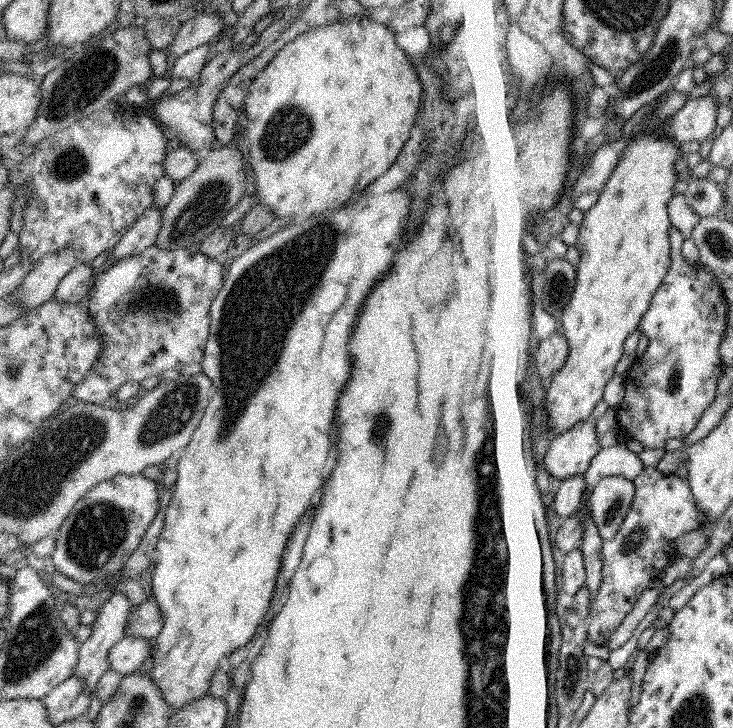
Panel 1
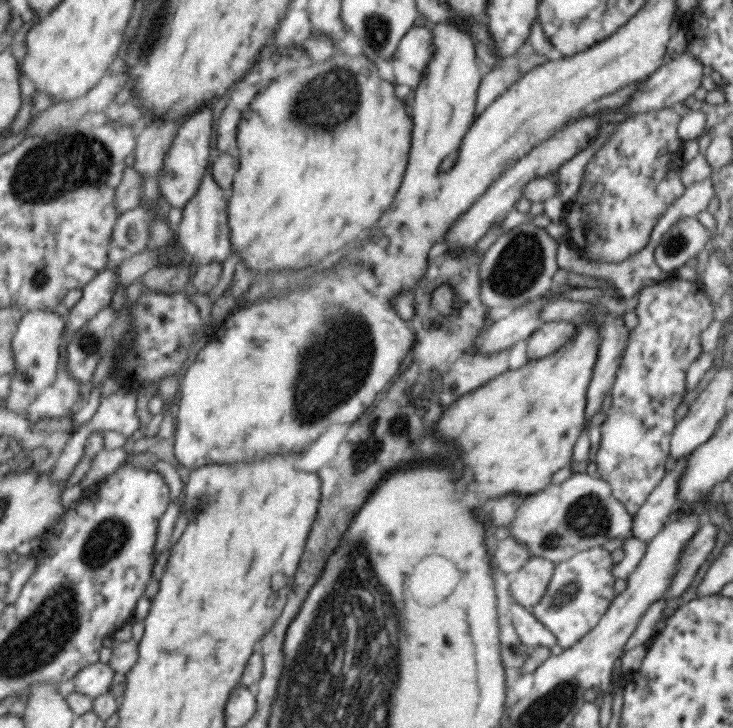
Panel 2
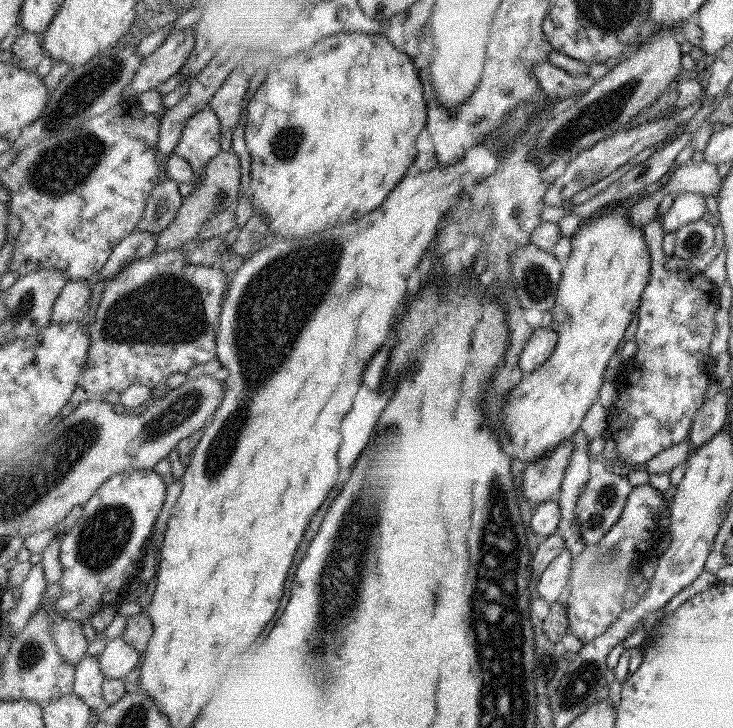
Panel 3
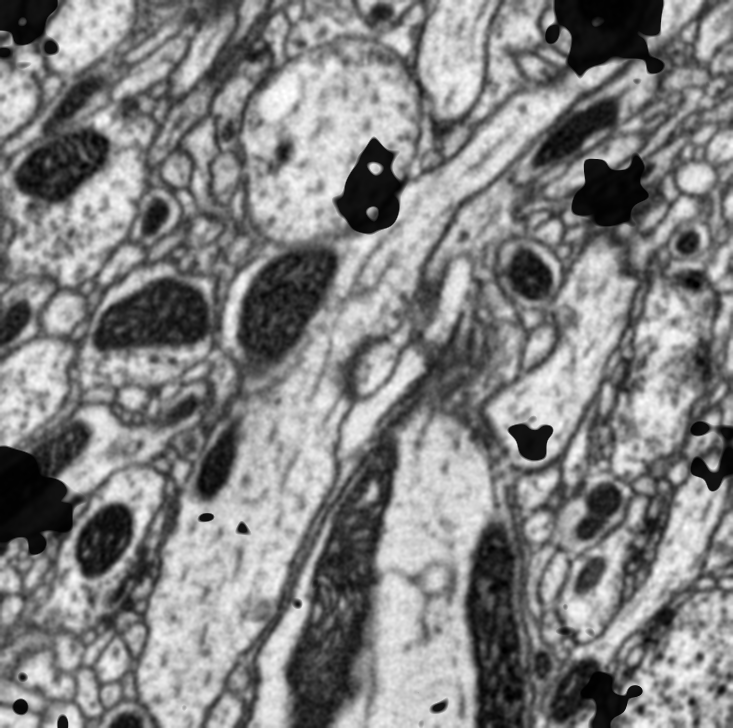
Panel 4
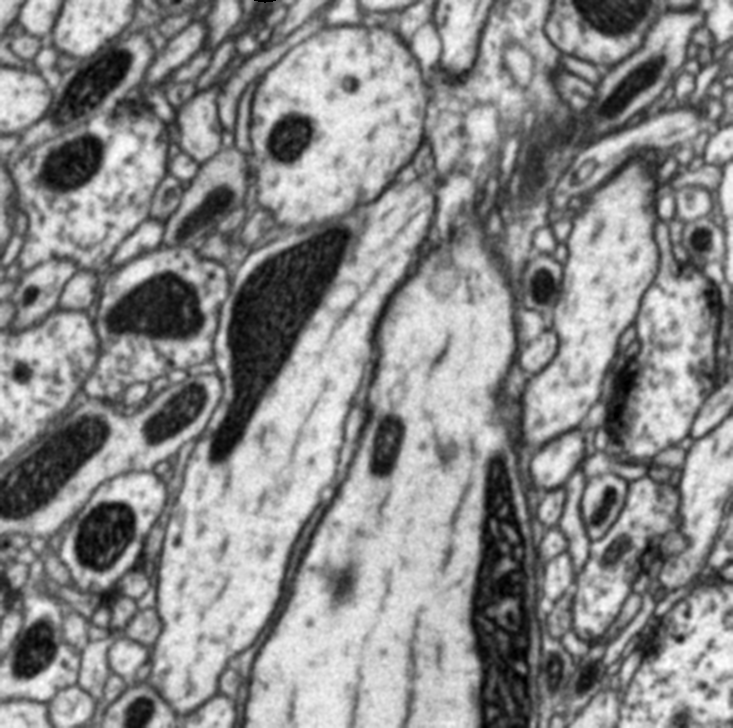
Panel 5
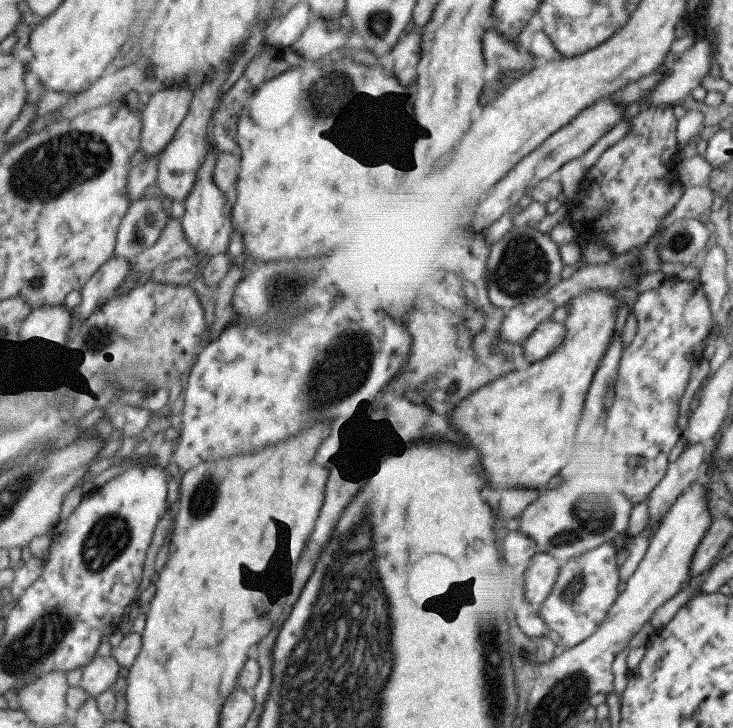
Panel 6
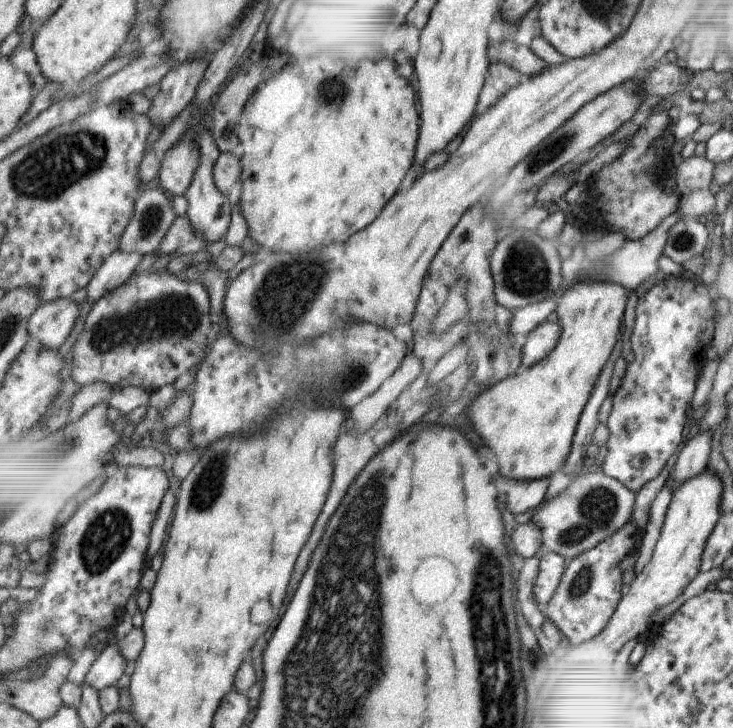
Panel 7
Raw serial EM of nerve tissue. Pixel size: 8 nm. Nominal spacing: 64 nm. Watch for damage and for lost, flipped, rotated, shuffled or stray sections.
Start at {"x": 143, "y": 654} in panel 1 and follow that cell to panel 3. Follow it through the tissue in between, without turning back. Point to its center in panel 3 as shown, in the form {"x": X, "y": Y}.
{"x": 119, "y": 658}

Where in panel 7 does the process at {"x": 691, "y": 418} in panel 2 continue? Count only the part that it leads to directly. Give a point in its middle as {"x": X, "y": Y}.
{"x": 732, "y": 364}

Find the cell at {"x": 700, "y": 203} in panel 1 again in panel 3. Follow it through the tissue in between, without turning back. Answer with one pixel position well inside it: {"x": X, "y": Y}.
{"x": 688, "y": 207}

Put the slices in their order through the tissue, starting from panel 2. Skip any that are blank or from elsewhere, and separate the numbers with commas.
2, 6, 7, 4, 3, 5, 1

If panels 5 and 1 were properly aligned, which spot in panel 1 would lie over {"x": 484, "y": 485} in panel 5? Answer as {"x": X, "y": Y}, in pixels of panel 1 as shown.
{"x": 471, "y": 486}

